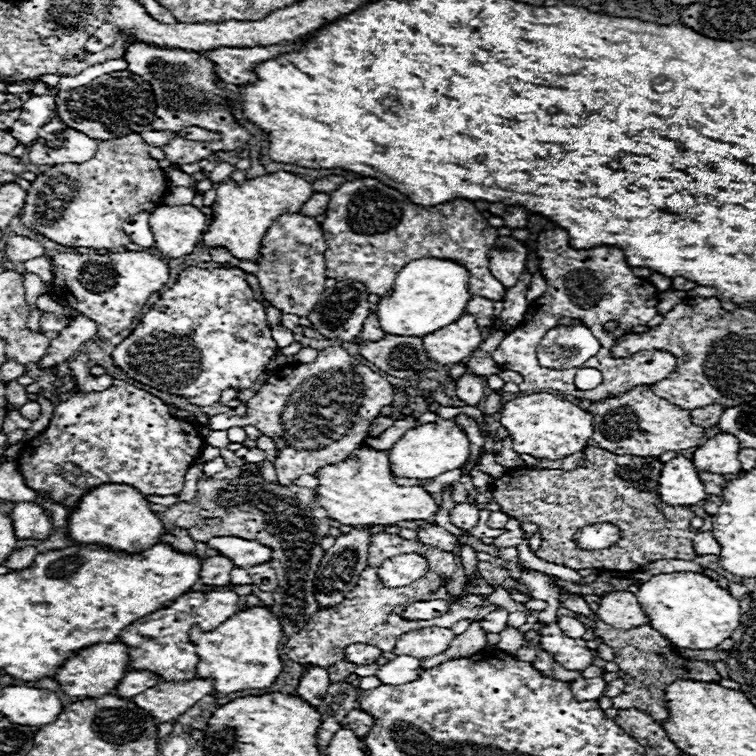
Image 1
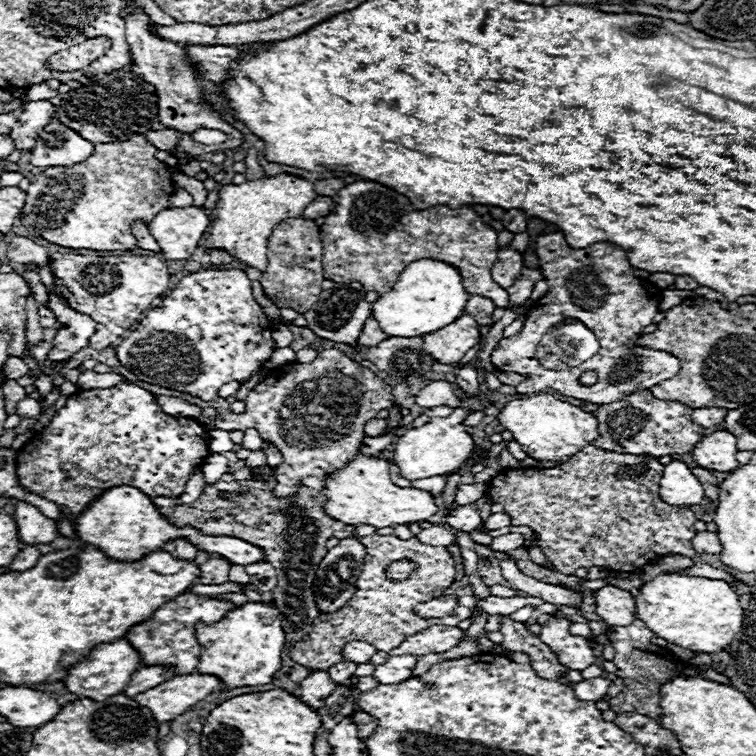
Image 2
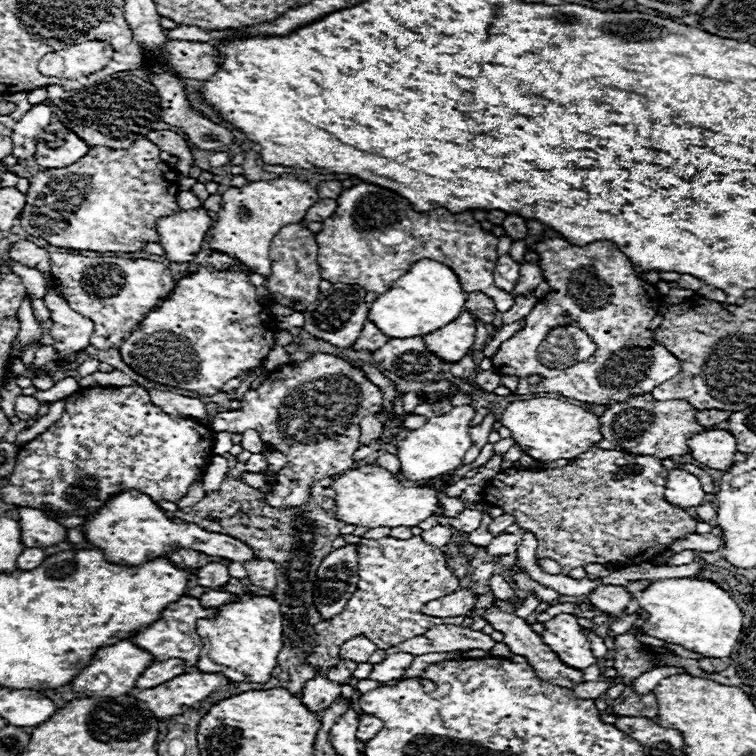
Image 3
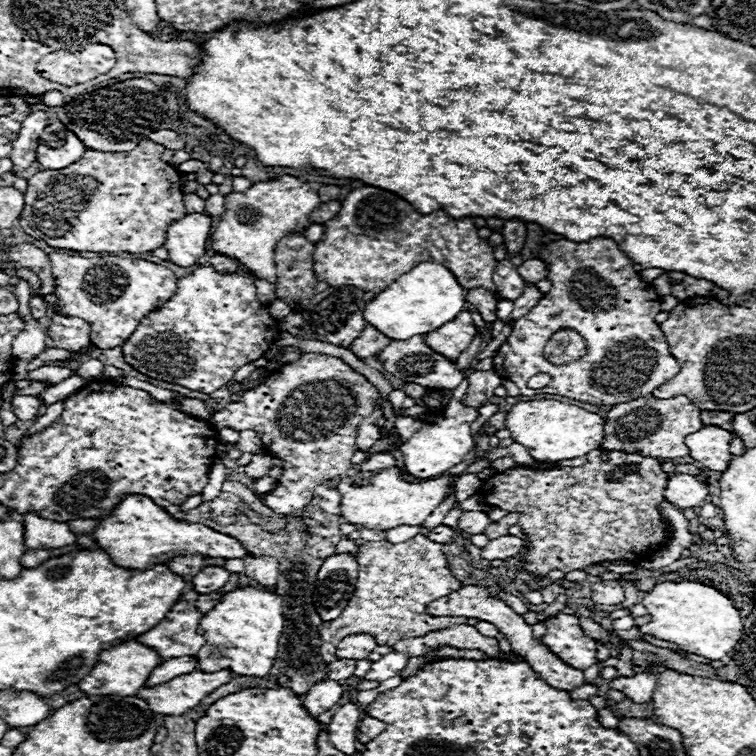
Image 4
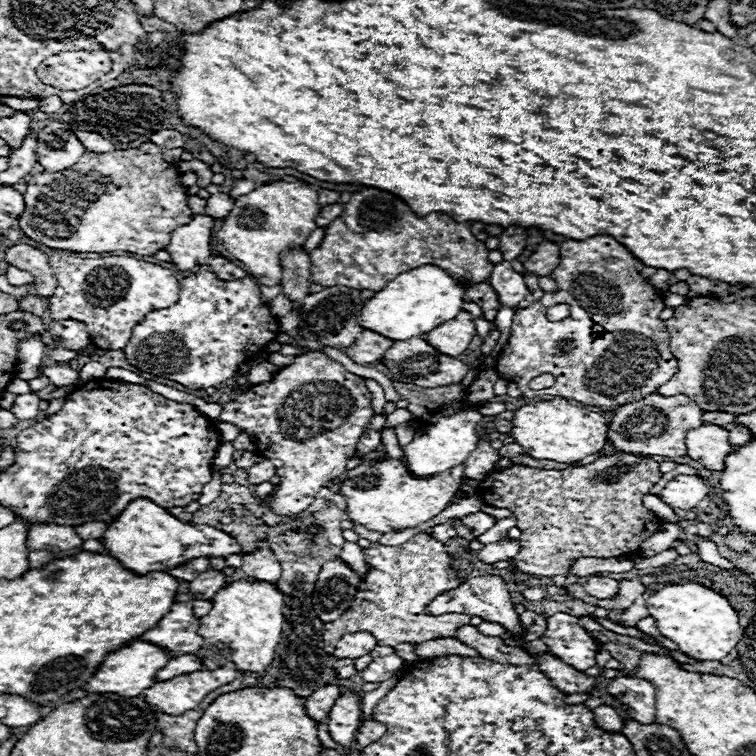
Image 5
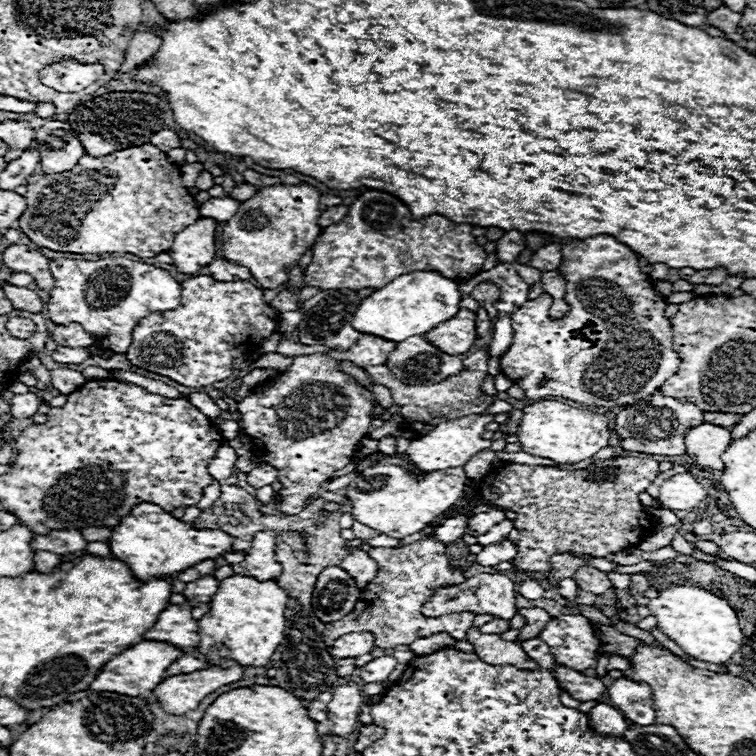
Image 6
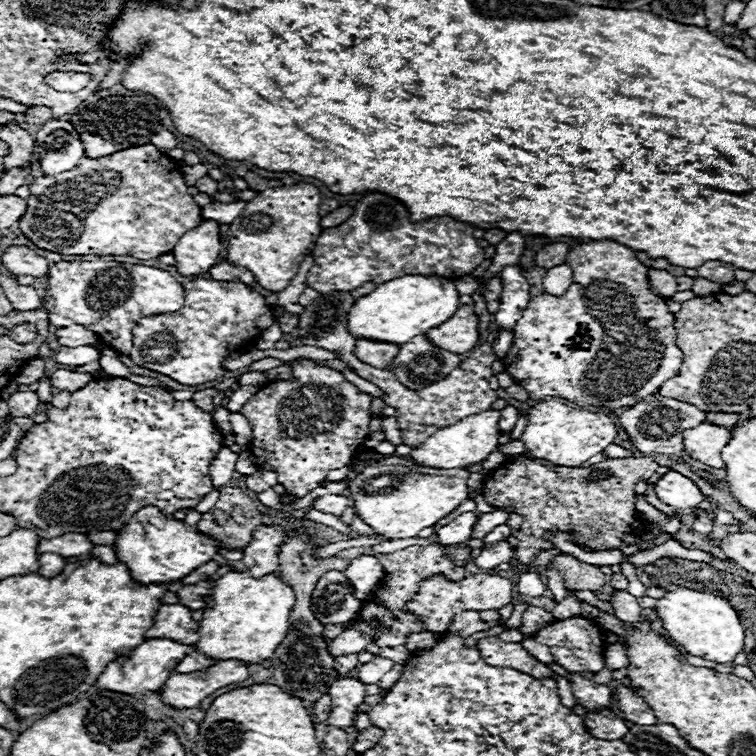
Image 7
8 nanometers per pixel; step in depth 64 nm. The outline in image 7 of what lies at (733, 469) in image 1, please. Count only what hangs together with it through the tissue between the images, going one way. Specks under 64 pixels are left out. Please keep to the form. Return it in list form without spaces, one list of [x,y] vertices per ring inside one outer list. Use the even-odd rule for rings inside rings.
[[[702,422],[694,428],[684,430],[686,454],[714,468],[724,468],[724,460],[720,452],[728,444],[728,440],[730,440],[730,430],[710,422]]]

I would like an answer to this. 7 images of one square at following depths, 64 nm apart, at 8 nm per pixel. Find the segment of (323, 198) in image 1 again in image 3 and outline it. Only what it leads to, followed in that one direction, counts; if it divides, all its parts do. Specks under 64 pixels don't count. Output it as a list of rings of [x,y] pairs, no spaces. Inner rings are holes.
[[[320,200],[320,204],[312,206],[308,212],[306,212],[306,220],[308,222],[322,222],[326,220],[328,216],[332,216],[336,212],[336,200]]]

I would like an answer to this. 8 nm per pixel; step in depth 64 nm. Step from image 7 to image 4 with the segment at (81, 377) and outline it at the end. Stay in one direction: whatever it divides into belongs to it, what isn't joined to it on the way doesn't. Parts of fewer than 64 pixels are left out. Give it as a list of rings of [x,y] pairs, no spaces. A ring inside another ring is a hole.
[[[42,366],[36,370],[30,370],[30,380],[48,380],[50,384],[58,384],[58,382],[64,382],[66,378],[70,378],[72,374],[74,372],[64,366]]]

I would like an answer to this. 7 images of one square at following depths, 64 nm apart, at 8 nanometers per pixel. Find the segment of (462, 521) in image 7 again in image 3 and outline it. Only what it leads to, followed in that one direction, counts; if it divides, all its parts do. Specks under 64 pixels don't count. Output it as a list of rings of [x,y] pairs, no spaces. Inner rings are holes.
[[[440,524],[440,526],[432,528],[432,530],[424,530],[420,536],[422,536],[424,542],[428,542],[428,544],[446,546],[446,544],[450,542],[450,538],[452,538],[452,530],[450,530],[448,526],[442,526],[442,524]]]

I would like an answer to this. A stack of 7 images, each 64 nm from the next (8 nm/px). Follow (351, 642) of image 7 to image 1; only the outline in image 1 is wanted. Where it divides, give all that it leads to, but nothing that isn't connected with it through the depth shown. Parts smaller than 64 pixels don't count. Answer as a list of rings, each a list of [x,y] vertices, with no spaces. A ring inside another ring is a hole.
[[[350,644],[346,648],[346,660],[354,664],[374,664],[382,652],[370,644]]]

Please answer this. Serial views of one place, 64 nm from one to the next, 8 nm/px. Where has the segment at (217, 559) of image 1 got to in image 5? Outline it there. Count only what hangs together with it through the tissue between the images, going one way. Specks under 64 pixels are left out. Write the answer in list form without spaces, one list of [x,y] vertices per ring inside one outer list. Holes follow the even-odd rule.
[[[208,570],[202,572],[196,580],[192,580],[188,590],[196,600],[212,600],[222,586],[224,586],[224,574],[218,570]]]

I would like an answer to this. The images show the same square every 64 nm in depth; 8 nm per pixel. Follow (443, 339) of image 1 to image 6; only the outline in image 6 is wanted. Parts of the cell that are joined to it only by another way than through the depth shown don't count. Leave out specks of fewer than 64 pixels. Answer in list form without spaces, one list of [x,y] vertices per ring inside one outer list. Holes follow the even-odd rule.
[[[460,308],[452,320],[446,320],[438,328],[432,328],[432,332],[426,334],[426,340],[442,352],[458,356],[474,346],[476,336],[476,314],[472,310]]]

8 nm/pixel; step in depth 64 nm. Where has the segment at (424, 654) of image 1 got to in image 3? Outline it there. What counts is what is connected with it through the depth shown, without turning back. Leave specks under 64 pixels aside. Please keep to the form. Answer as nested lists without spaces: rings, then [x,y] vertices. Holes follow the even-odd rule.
[[[436,626],[416,636],[412,640],[404,640],[386,652],[408,652],[412,656],[422,656],[430,652],[454,652],[454,650],[492,650],[494,640],[482,632],[470,630],[466,626]]]

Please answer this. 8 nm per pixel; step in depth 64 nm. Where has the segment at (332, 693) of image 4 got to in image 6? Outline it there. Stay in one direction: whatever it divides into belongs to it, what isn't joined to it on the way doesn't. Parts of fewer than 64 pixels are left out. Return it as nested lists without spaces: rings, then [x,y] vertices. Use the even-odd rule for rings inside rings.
[[[322,692],[316,700],[312,700],[308,704],[308,716],[312,716],[312,720],[316,720],[316,722],[326,720],[326,716],[328,716],[328,702],[330,700],[332,700],[332,694],[330,692]]]

